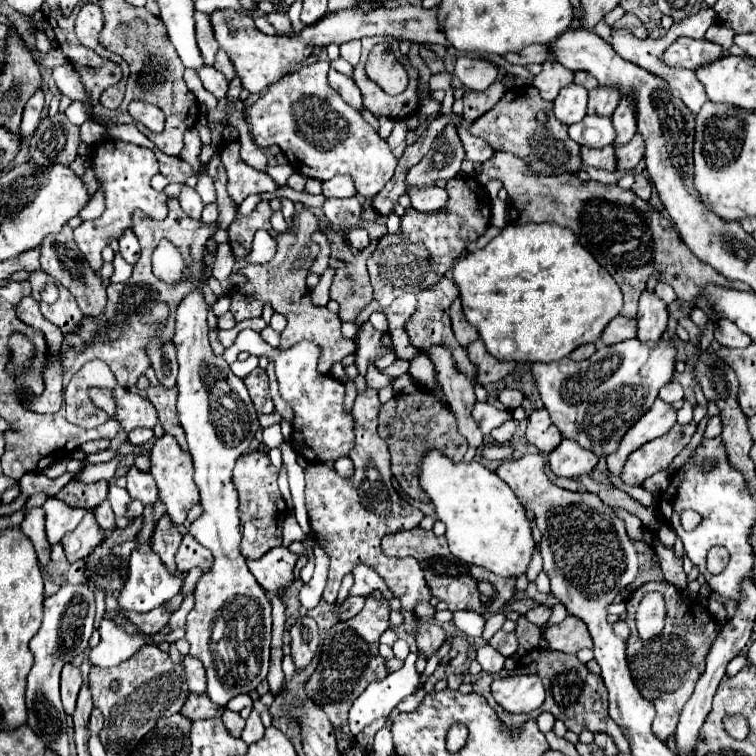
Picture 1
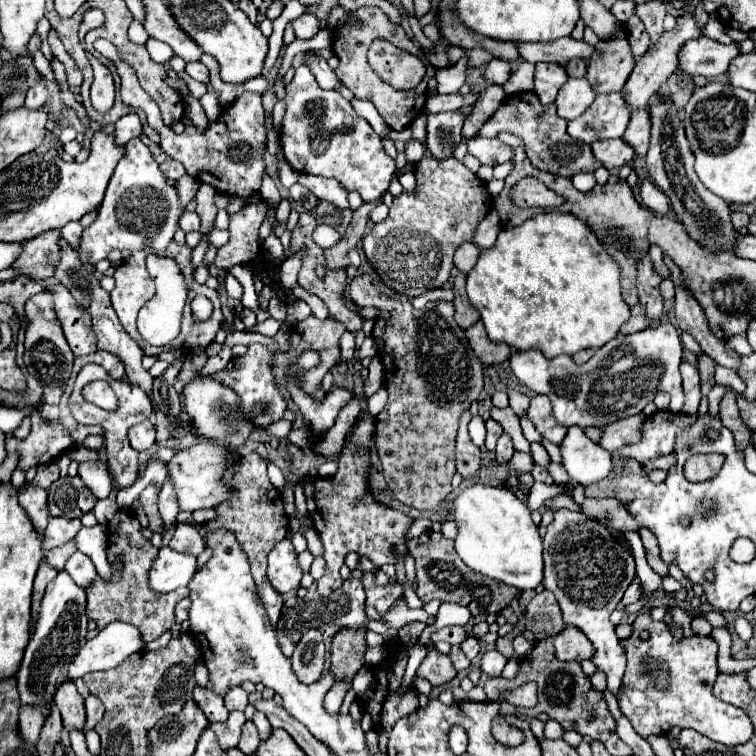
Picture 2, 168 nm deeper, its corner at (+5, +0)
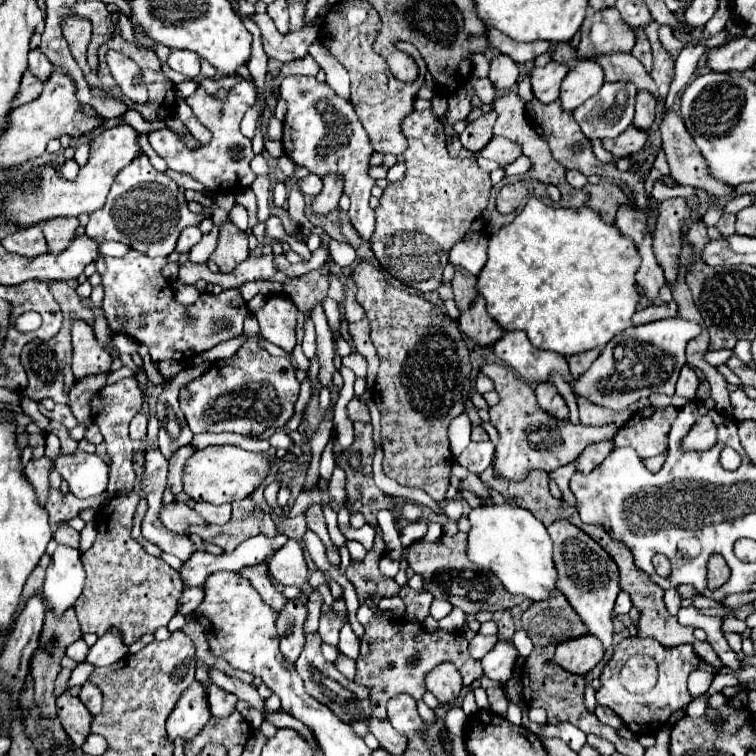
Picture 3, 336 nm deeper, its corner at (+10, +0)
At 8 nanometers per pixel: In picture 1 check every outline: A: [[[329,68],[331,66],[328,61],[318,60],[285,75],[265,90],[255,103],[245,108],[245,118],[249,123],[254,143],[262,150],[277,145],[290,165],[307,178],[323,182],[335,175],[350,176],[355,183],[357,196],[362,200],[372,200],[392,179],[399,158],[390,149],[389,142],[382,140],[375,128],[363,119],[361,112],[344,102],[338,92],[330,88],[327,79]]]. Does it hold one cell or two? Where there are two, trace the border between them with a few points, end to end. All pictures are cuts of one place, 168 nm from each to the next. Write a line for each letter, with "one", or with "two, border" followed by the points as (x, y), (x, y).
A: one

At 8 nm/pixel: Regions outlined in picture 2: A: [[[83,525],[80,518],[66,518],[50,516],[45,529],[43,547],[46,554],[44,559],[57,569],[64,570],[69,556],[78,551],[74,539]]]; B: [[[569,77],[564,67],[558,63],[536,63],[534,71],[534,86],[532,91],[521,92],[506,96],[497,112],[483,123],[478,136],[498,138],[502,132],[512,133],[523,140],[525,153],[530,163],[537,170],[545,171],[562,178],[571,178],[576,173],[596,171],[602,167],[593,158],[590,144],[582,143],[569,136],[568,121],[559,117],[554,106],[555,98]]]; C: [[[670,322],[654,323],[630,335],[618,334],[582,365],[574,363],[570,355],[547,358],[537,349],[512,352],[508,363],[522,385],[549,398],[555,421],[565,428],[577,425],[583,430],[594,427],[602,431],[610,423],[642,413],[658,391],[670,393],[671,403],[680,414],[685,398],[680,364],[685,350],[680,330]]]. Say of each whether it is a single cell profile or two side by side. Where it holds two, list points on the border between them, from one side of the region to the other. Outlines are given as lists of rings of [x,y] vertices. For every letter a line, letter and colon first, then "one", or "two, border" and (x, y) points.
A: two, border (73, 538), (59, 546), (46, 552)
B: two, border (531, 91), (543, 105), (553, 104)
C: one

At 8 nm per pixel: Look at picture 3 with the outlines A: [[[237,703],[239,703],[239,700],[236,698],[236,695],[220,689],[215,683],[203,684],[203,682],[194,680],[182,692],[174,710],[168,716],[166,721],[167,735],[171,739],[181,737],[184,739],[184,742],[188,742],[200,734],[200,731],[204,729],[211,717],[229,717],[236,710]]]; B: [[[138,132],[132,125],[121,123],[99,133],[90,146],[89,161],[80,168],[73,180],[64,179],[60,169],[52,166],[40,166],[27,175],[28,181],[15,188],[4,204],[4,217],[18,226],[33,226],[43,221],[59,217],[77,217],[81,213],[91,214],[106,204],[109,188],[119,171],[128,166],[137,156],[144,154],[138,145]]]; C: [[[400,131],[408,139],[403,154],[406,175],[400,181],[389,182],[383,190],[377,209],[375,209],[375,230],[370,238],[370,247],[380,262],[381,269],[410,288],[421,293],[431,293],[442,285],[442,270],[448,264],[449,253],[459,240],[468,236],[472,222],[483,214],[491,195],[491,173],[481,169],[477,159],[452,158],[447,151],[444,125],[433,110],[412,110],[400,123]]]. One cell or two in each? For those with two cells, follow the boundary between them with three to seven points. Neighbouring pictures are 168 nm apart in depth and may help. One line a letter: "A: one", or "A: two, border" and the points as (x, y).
A: two, border (207, 684), (205, 697), (213, 716)
B: one
C: one

